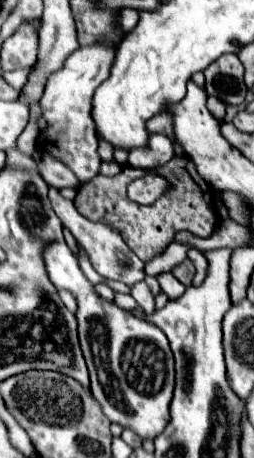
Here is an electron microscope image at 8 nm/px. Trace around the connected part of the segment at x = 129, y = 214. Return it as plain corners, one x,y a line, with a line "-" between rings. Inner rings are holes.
180,157
180,159
174,159
174,161
156,169
156,173
162,175
170,183
170,189
154,205
134,203
126,195
128,183
146,175
146,173
148,171
134,169
134,167
126,165
126,167
122,167
122,173
118,173
116,177
96,175
96,179
86,183
86,187
80,187
80,191
74,199
78,213
90,221
116,227
120,231
122,239
126,241
126,245
142,261
150,261
152,257
164,253
166,247
174,241
176,231
192,231
202,238
212,235
216,221
218,221
218,215
214,215
212,189
194,171
194,163
190,163
186,157

